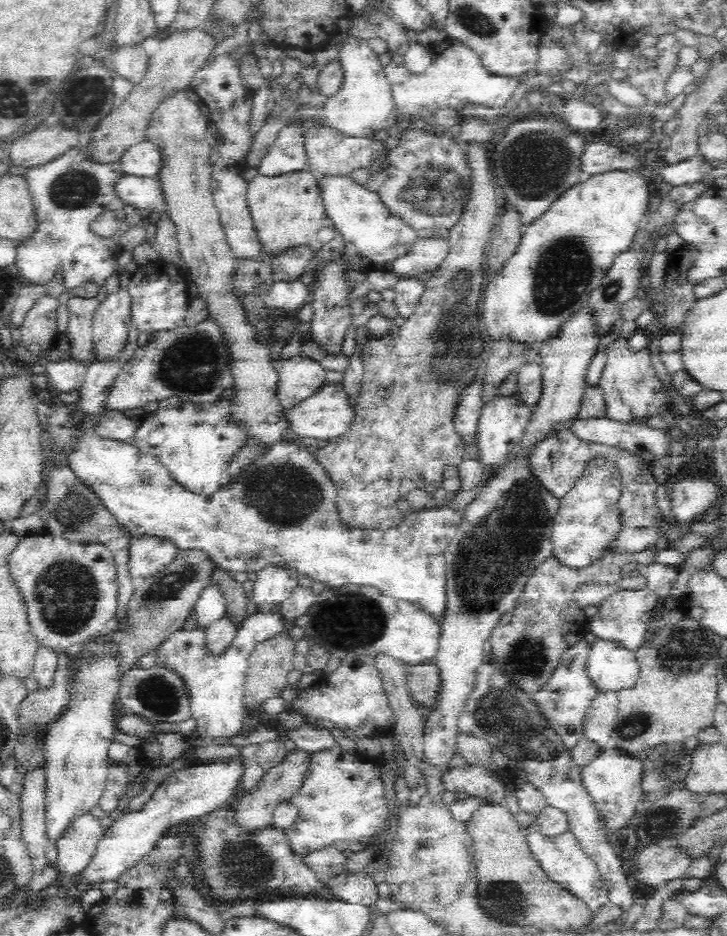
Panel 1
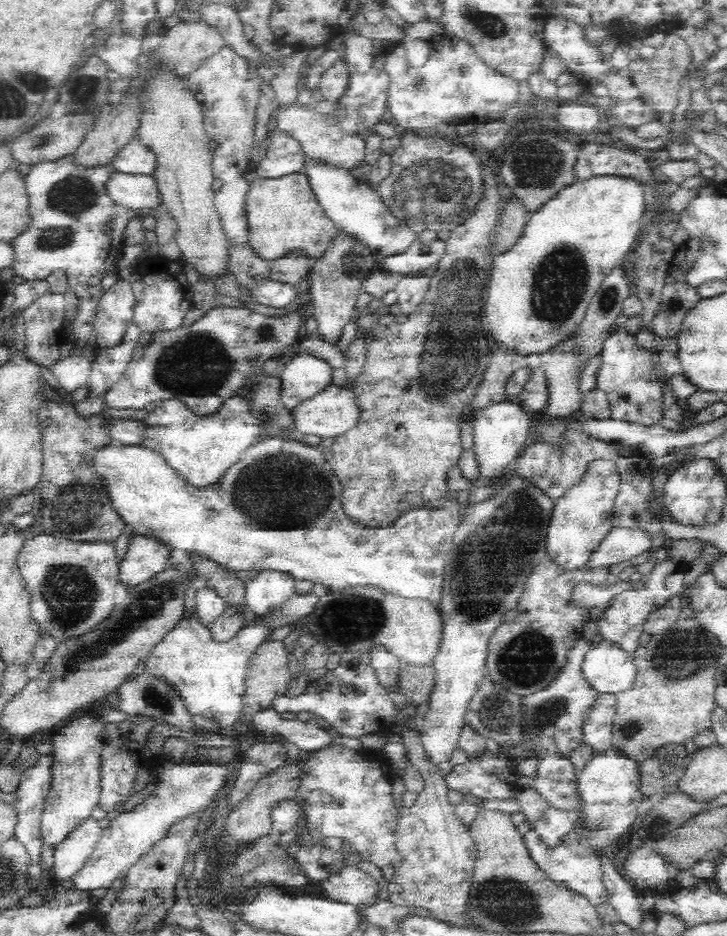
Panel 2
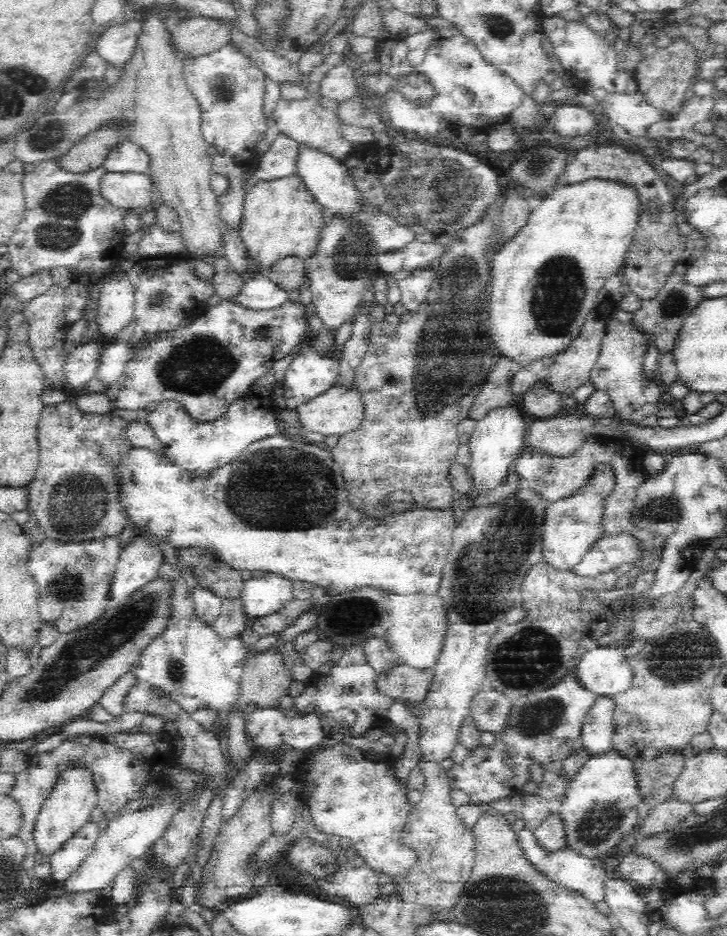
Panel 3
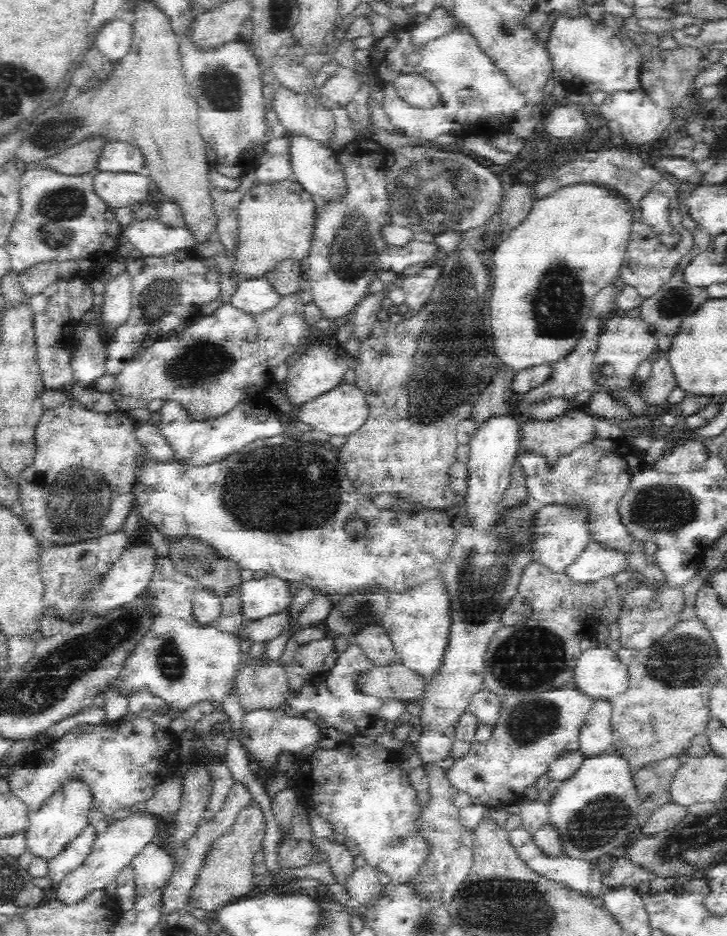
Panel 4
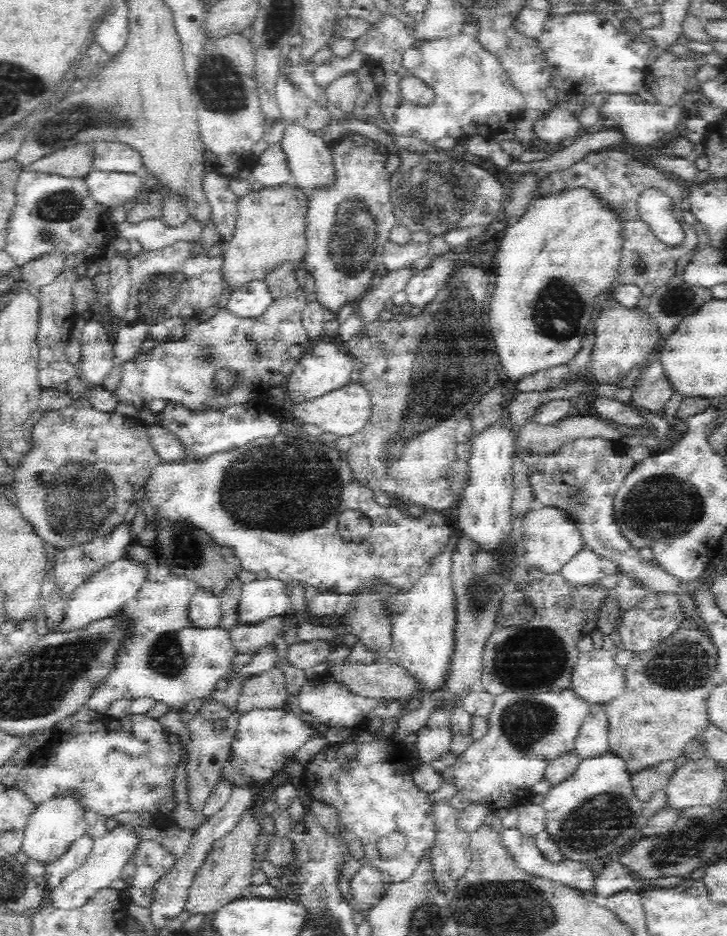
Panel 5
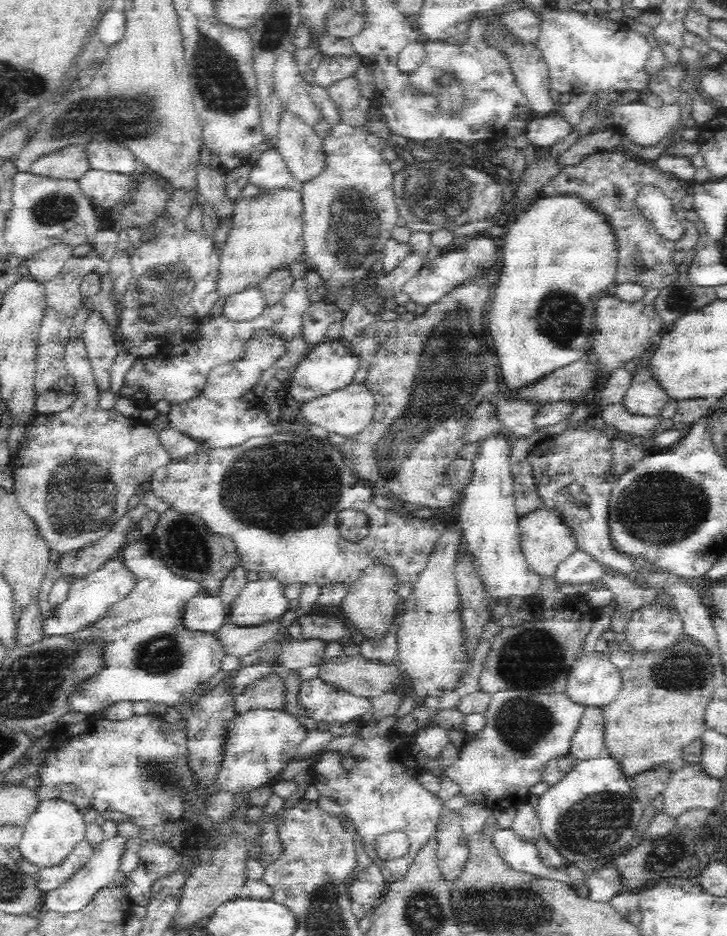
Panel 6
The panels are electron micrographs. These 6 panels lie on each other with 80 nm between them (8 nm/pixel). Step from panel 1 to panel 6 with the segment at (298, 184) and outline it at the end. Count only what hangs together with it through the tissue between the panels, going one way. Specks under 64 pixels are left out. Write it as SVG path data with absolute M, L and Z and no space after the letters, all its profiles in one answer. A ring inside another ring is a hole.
M290 188L263 192L254 197L244 196L233 204L231 229L220 248L218 281L216 281L216 293L220 300L245 292L248 288L257 288L272 272L287 269L300 258L305 252L302 211L300 191Z

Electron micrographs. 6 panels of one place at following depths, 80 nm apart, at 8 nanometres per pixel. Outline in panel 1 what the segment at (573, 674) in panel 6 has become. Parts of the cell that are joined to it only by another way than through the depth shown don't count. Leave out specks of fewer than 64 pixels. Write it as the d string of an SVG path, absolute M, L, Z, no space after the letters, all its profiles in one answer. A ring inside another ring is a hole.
M597 638L591 644L585 671L599 692L620 692L635 685L639 664L635 653L620 643Z

